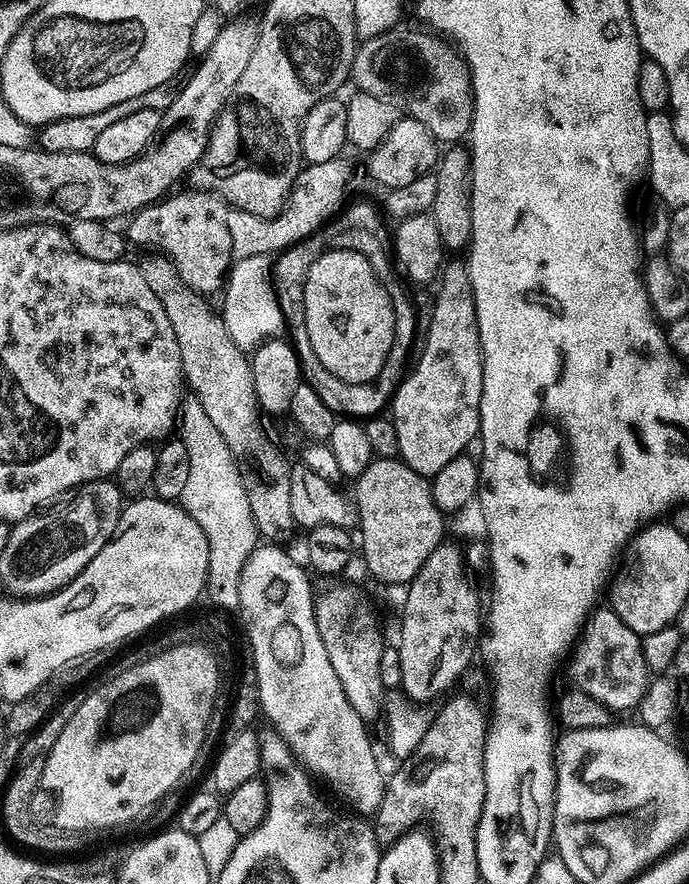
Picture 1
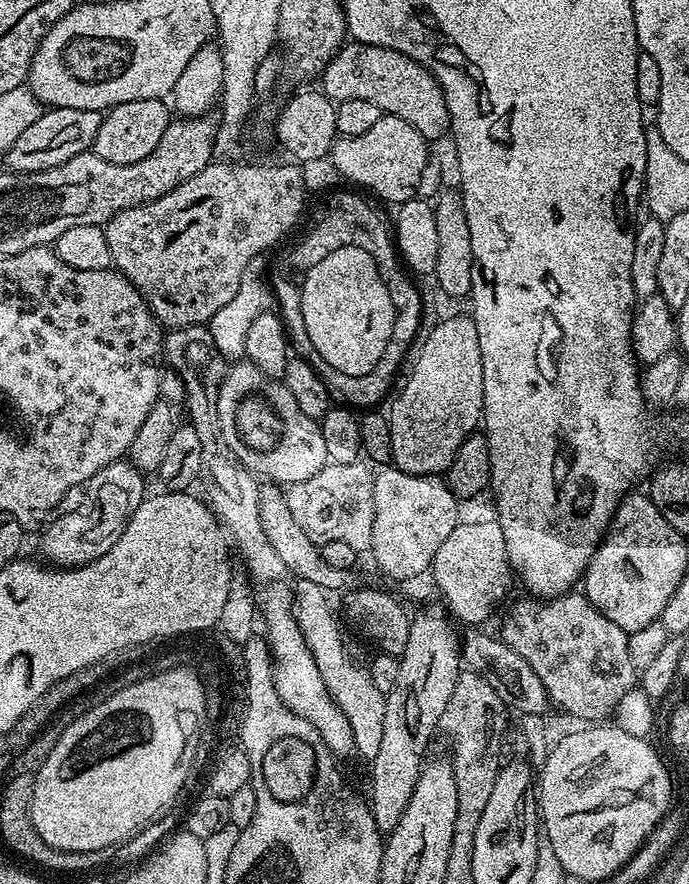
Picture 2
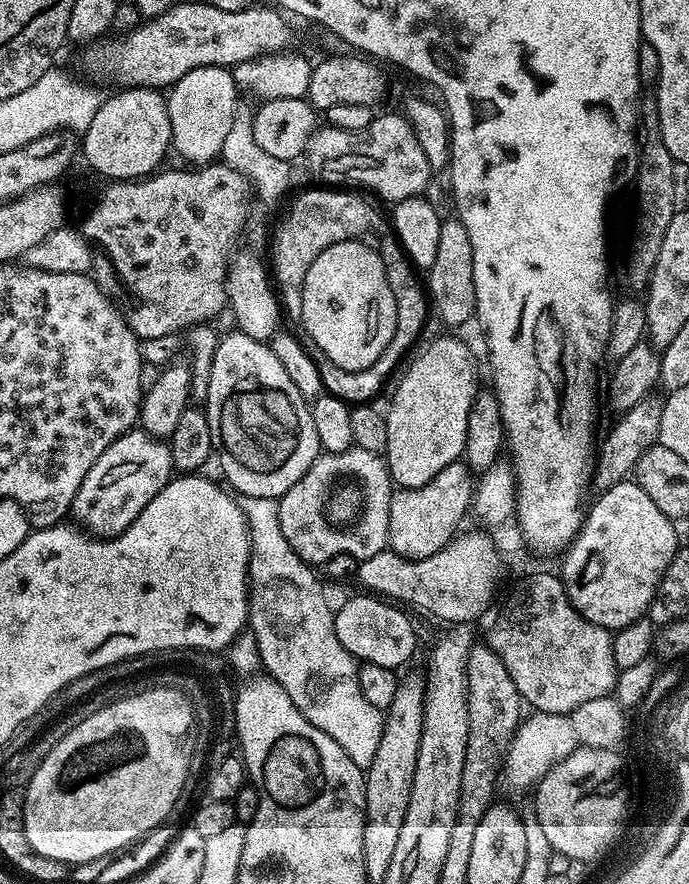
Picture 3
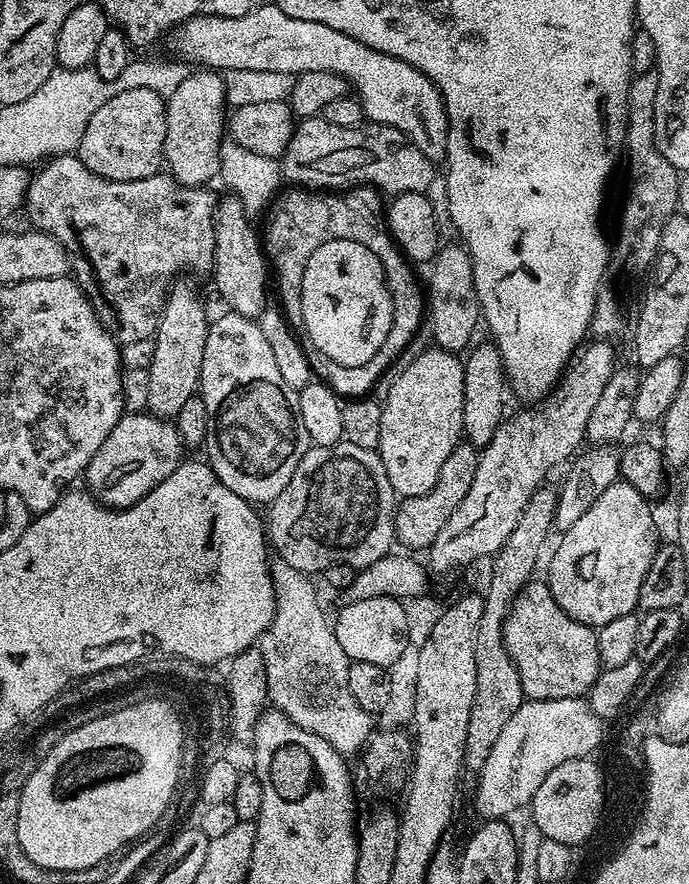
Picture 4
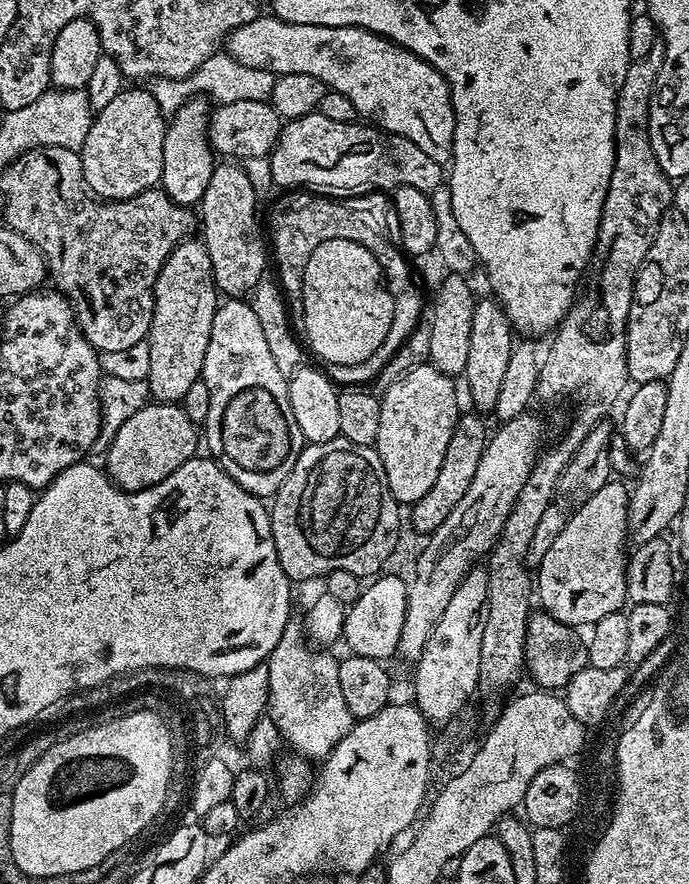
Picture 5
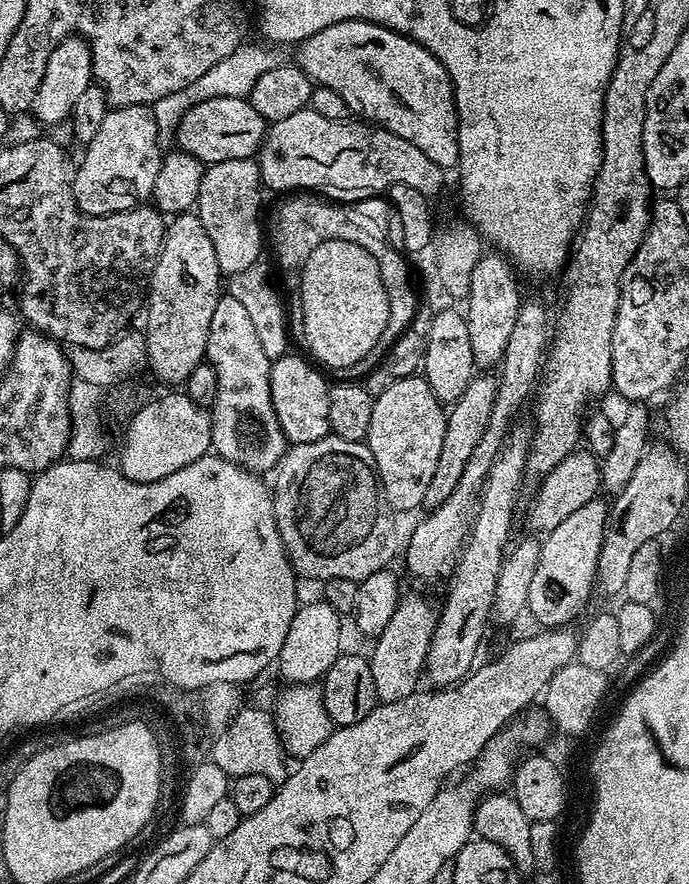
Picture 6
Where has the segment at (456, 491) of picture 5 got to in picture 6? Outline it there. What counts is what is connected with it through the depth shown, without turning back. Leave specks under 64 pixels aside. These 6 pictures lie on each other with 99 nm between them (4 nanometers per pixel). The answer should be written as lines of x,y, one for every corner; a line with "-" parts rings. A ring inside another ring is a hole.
492,374
473,375
472,381
462,390
456,403
447,409
448,421
446,434
442,437
442,450
438,453
438,467
430,478
430,487
426,489
426,498
423,502
425,509
437,508
450,494
454,494
454,486
458,486
462,478
462,470
466,470
466,462
470,462
470,454
478,447
482,434
489,425
490,412
494,407
497,377

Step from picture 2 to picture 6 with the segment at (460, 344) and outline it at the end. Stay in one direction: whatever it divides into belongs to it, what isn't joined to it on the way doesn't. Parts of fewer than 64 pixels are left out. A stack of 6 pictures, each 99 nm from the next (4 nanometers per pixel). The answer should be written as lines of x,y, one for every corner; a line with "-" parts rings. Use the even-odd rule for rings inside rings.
417,374
394,382
388,390
373,399
374,414
370,414
370,430
367,446
370,454
374,454
376,472
380,475
380,487
384,489
384,497
393,513
412,512
423,505
426,489
430,487
430,478
438,467
438,453
442,450
442,437
446,434
448,413
445,405
430,390
423,375

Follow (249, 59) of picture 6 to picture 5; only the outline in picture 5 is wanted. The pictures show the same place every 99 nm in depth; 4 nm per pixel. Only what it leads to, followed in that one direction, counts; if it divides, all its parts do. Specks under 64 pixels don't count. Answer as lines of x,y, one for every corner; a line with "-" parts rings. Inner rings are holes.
217,52
212,55
203,66
187,80
162,79
157,77
152,84
152,93
158,102
159,108
166,116
174,115
189,99
188,91
203,90
214,98
215,103
229,104
238,101
262,101
268,100
272,95
275,75
260,68
252,68
242,65
226,52

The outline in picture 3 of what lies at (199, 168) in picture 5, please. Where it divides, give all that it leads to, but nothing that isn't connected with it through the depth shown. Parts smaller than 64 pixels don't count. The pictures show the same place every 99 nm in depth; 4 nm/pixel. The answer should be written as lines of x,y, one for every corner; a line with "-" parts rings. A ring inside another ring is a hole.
226,66
196,67
184,74
166,96
173,149
198,166
217,159
238,109
238,94
233,71

